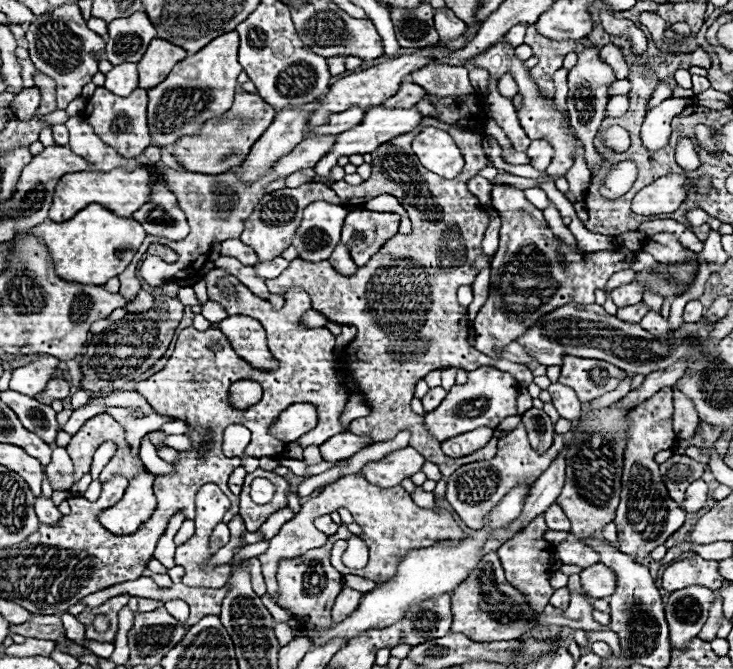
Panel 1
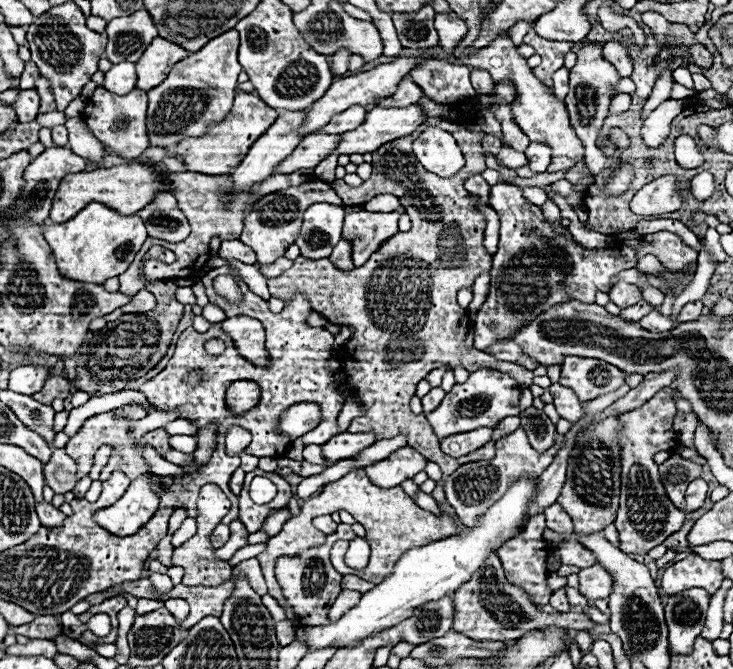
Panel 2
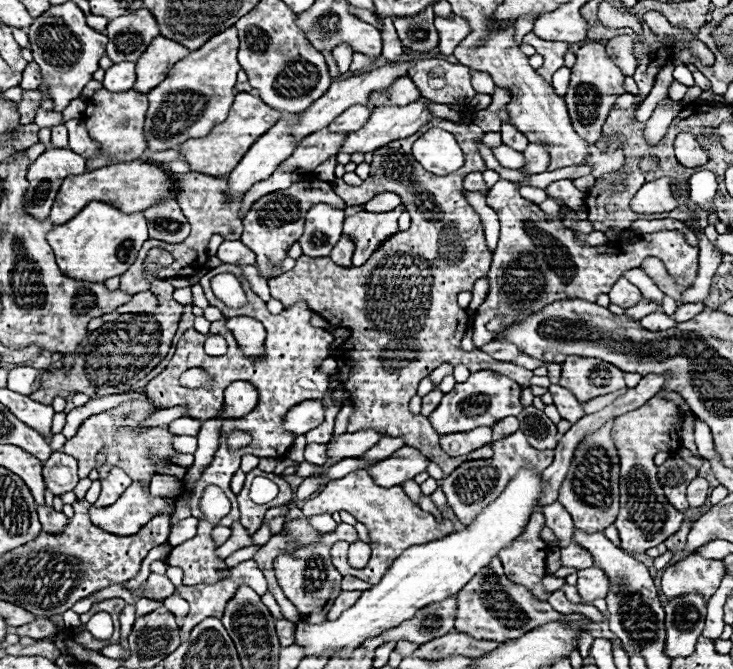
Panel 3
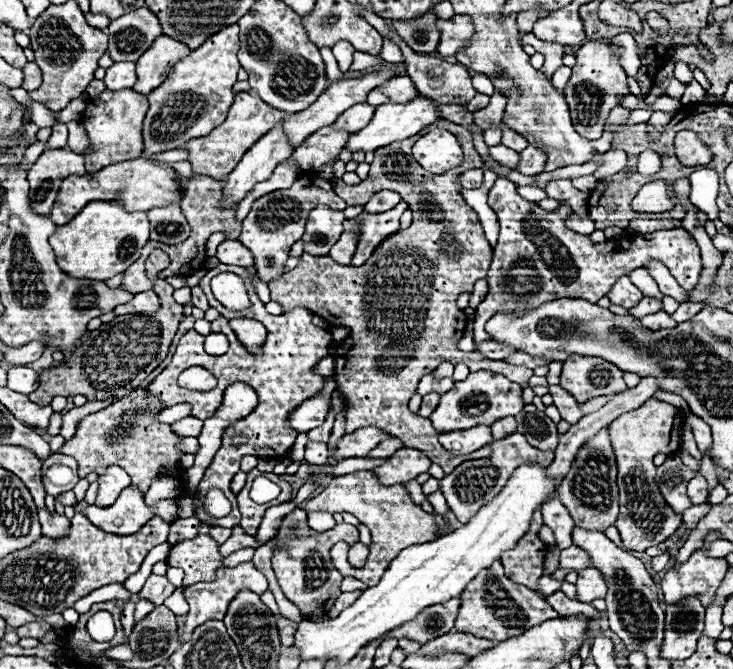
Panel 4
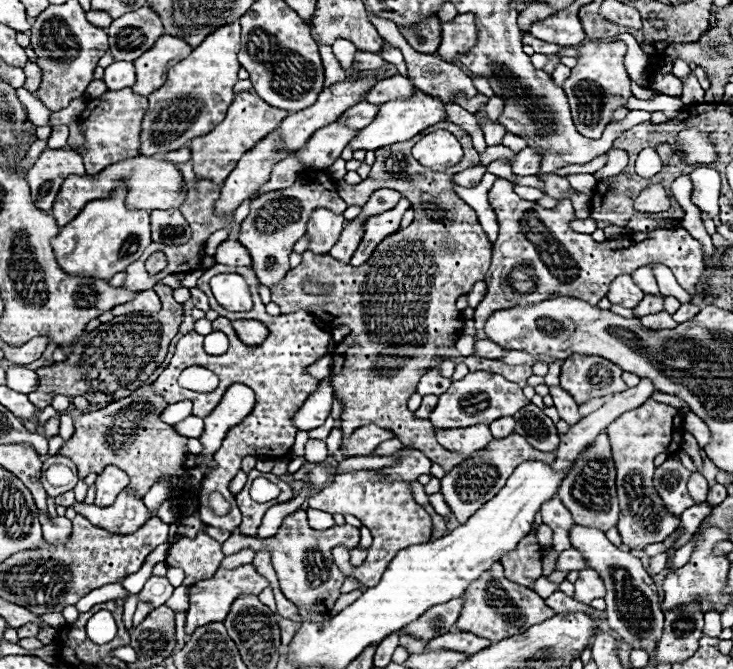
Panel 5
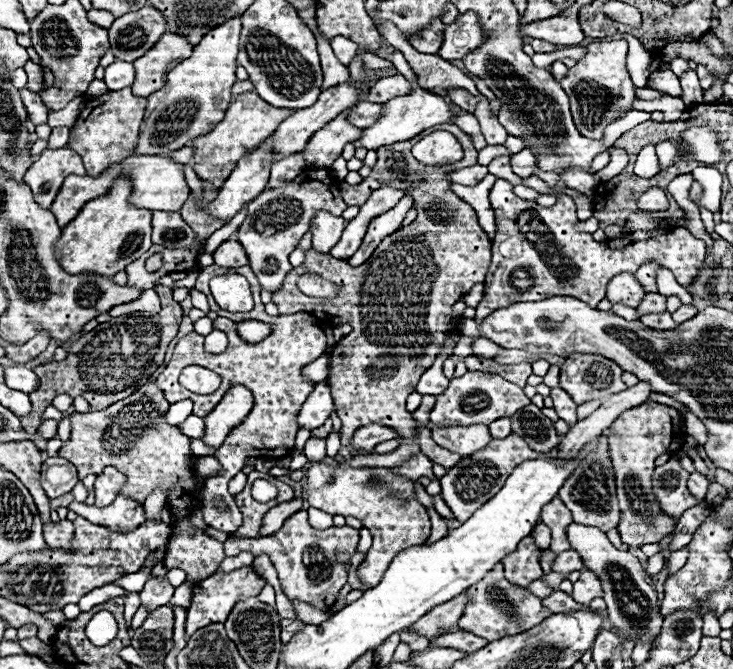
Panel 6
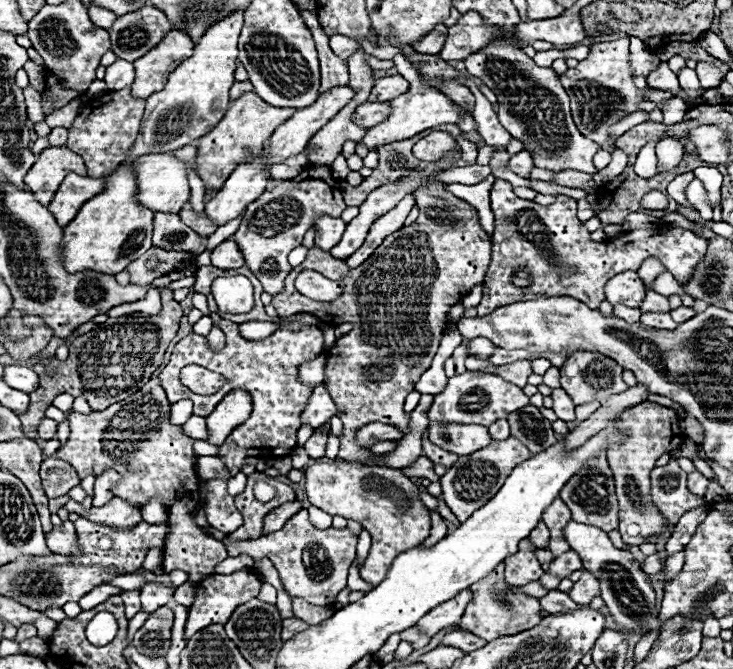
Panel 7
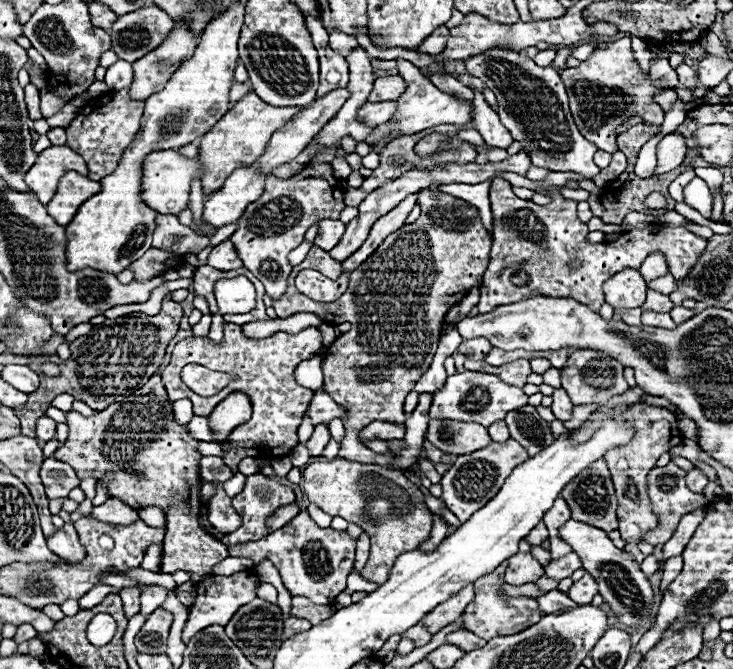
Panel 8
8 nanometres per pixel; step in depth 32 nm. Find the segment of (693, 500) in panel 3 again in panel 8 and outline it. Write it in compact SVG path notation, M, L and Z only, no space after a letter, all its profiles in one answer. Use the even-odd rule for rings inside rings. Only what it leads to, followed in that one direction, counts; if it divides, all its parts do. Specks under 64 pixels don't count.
M694 468L692 472L688 472L688 474L686 474L686 482L688 482L688 486L690 486L690 490L692 490L692 492L702 494L702 492L704 492L704 488L706 488L706 484L708 484L708 478L706 478L698 468Z

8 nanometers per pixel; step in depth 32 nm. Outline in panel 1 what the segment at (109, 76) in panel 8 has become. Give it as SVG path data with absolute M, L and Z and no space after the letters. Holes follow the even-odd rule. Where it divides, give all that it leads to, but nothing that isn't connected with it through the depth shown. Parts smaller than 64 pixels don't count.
M124 62L120 66L114 66L106 74L106 90L118 96L130 96L138 88L138 72L136 64Z

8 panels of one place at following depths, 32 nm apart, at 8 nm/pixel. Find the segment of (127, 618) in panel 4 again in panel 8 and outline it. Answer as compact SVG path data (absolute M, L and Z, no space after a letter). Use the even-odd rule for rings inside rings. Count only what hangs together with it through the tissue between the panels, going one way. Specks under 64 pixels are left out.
M124 588L124 590L120 592L124 612L128 618L134 616L132 612L138 612L138 606L140 606L140 594L142 594L140 588Z

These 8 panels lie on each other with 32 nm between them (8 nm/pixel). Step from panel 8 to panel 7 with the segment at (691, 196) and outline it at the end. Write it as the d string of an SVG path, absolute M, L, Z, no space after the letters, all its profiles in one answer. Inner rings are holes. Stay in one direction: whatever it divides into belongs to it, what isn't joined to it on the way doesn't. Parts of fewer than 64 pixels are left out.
M694 178L694 182L688 186L688 202L694 204L694 208L700 212L700 216L706 220L706 228L712 226L712 208L706 204L706 190L700 180Z

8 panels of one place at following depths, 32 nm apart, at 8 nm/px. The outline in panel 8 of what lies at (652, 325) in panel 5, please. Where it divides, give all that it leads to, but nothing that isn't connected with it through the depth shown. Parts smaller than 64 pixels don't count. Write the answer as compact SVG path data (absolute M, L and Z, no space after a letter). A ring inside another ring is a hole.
M648 310L648 312L642 314L642 324L644 326L654 326L654 328L666 328L666 330L676 328L676 324L672 322L668 312L650 312Z

